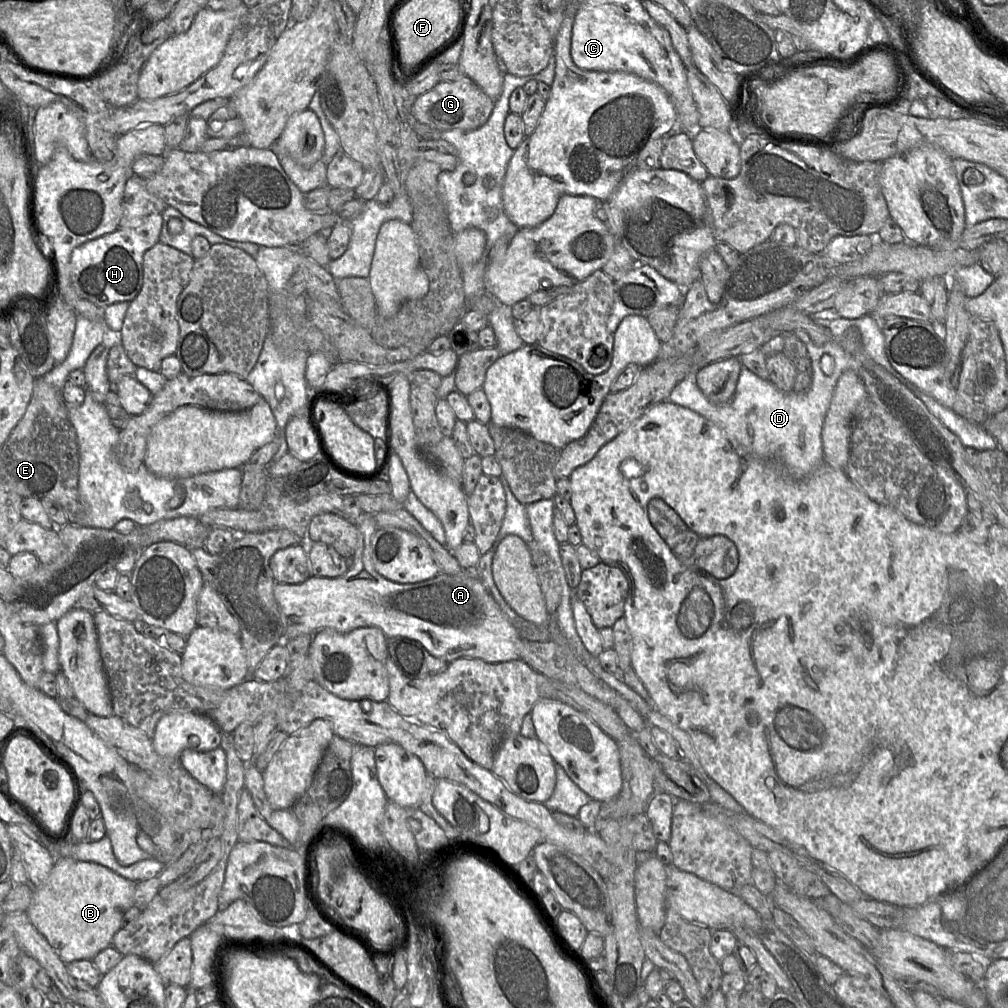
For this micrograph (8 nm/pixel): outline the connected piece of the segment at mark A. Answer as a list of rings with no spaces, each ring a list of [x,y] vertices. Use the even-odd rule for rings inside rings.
[[[363,517],[356,523],[360,529],[357,547],[350,566],[343,575],[328,578],[311,576],[298,584],[275,582],[273,593],[284,616],[285,631],[282,642],[300,635],[314,635],[320,630],[348,633],[360,627],[377,627],[385,637],[405,637],[422,644],[436,658],[450,663],[458,658],[476,658],[487,663],[521,659],[521,637],[518,630],[499,608],[498,604],[471,572],[456,575],[440,572],[435,577],[416,583],[397,583],[380,575],[373,565],[371,537],[378,528],[373,517]]]

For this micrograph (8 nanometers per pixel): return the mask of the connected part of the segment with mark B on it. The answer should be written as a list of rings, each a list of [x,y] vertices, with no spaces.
[[[56,858],[45,882],[39,887],[33,887],[27,914],[34,927],[66,964],[75,960],[92,960],[100,951],[112,945],[114,935],[126,924],[124,913],[135,906],[135,887],[135,881],[128,880],[100,864],[72,858]]]

